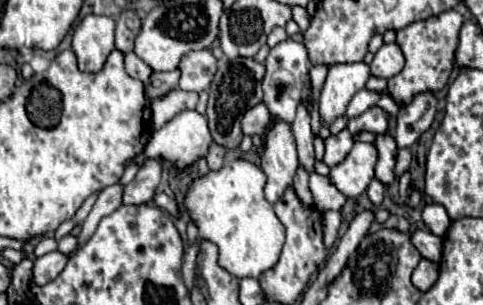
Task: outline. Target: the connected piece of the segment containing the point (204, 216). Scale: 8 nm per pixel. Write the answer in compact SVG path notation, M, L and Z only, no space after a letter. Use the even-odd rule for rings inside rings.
M234 160L218 172L208 172L204 178L198 178L190 184L186 194L186 208L192 212L192 220L198 226L198 234L204 240L210 240L220 250L220 266L236 278L258 278L264 270L270 270L278 258L284 244L284 226L274 214L272 204L264 198L266 174L248 160Z

